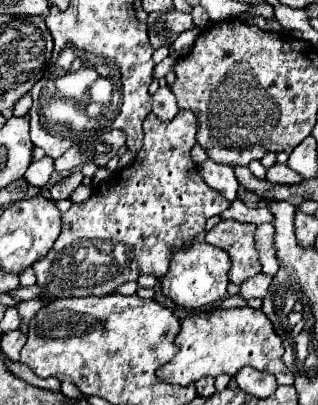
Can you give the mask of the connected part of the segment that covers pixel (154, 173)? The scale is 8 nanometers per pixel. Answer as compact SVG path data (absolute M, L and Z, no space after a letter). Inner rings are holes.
M180 110L172 122L160 122L160 118L156 118L152 112L146 116L142 150L136 154L134 164L116 172L104 186L98 186L86 202L74 204L62 214L62 232L56 238L52 250L32 266L36 284L44 288L40 296L42 304L70 296L108 296L116 292L118 286L138 280L144 274L162 278L168 272L170 258L176 254L176 248L190 246L196 236L204 232L206 220L210 216L218 216L230 208L230 202L220 192L212 190L196 172L196 164L190 158L194 144L196 116L190 110Z

